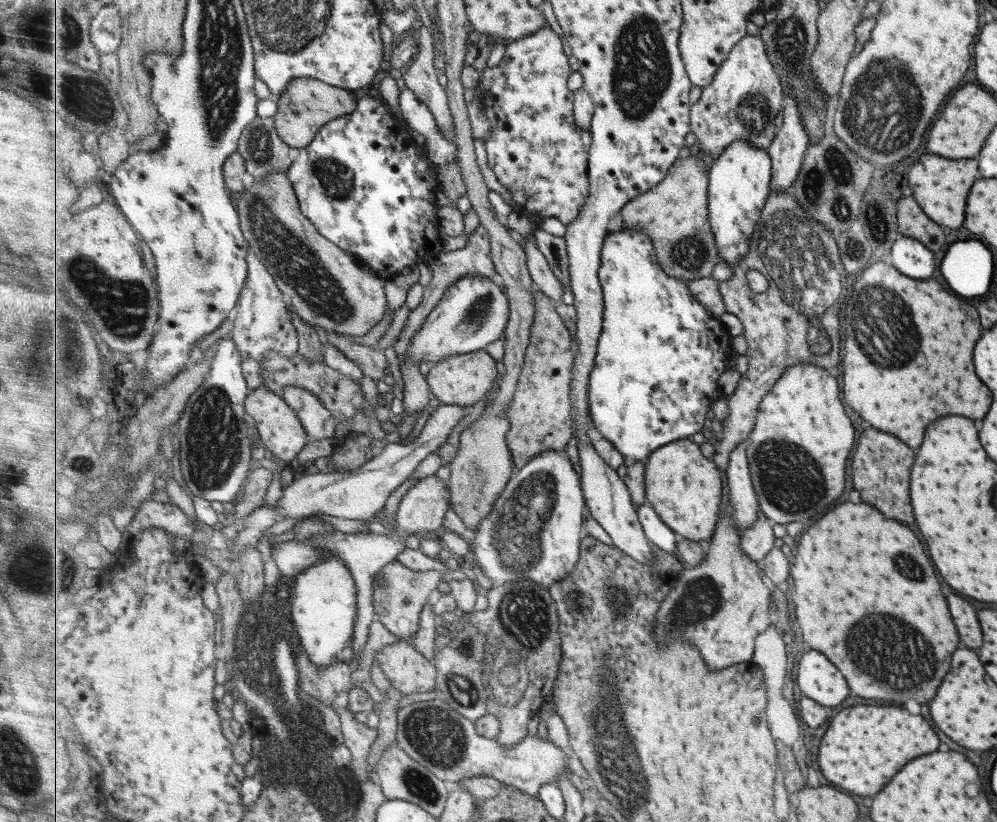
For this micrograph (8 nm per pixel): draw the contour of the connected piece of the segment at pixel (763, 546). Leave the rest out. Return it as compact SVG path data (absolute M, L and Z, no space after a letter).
M761 510L757 522L742 533L743 550L754 561L765 560L766 556L775 548L774 522Z

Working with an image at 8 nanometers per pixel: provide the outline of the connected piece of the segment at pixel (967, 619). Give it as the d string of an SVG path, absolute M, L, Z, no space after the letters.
M949 594L945 600L947 600L951 620L959 632L961 642L967 648L979 648L981 646L981 632L979 632L979 624L977 624L975 610L971 608L971 604L959 596L953 596L953 594Z

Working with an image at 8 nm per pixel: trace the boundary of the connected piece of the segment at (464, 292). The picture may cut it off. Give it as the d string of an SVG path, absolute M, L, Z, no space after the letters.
M472 274L452 284L433 313L427 317L423 330L412 340L410 356L406 361L419 365L428 360L435 365L445 357L472 353L504 338L510 321L510 301L498 280Z

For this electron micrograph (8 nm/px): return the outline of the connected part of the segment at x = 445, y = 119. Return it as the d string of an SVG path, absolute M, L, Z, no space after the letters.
M421 25L416 31L419 41L419 52L416 60L403 75L407 88L413 90L420 99L427 104L435 115L437 124L443 132L443 136L455 143L456 124L450 109L450 102L446 87L439 84L437 75L439 70L435 69L434 44L430 34L431 30Z

